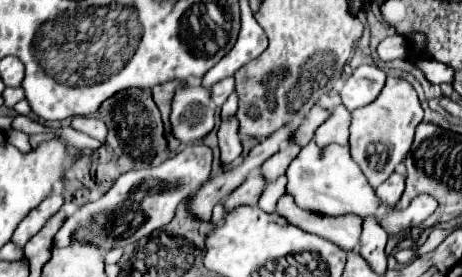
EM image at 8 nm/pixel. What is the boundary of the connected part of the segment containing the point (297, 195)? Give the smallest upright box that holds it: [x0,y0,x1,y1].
[285,141,437,241]

